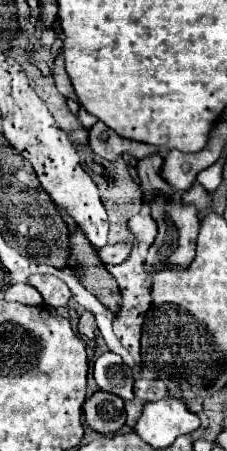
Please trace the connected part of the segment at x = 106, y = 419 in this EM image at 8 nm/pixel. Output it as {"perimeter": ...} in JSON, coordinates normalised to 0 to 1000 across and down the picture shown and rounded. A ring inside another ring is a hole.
{"perimeter":[[[419,869],[374,896],[366,914],[383,940],[436,962],[498,962],[551,940],[551,905],[542,887],[480,869]]]}

